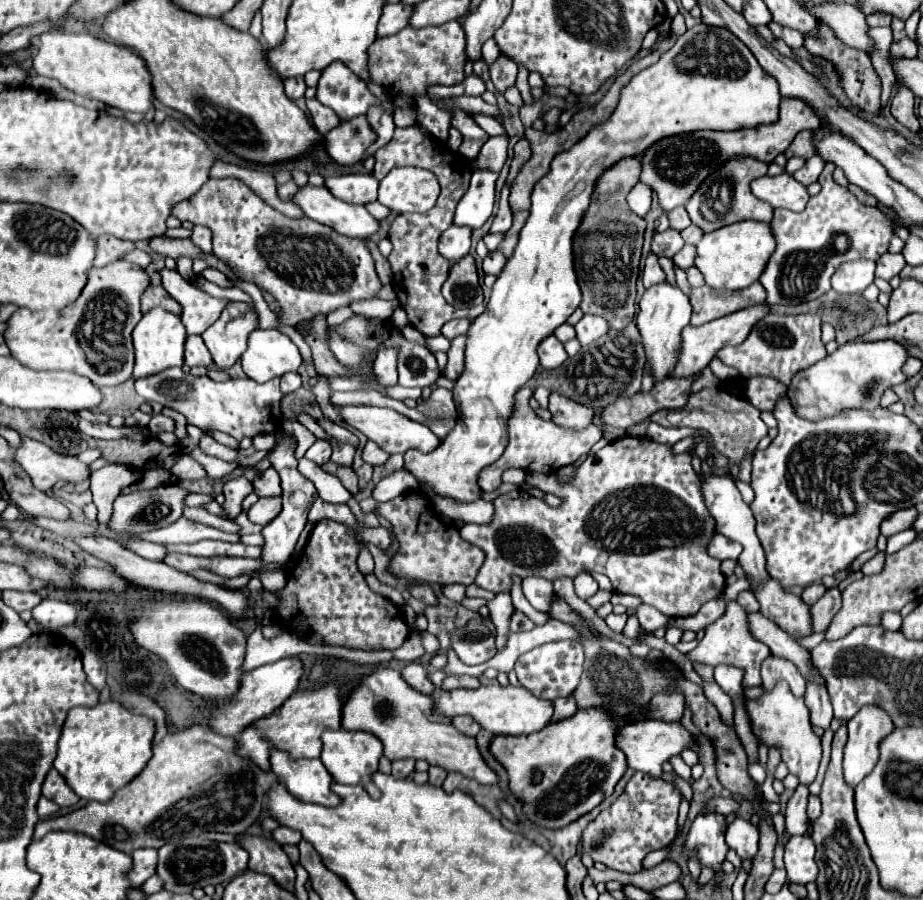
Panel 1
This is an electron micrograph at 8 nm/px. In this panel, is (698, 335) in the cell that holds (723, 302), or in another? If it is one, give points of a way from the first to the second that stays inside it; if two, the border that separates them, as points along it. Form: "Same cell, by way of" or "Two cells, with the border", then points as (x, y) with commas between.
Two cells, with the border (690, 323), (693, 326), (702, 326), (707, 322), (727, 316), (727, 314), (766, 303)

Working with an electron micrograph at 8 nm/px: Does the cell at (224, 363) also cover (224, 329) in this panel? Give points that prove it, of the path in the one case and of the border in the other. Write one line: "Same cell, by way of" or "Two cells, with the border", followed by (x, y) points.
Same cell, by way of (221, 345)

